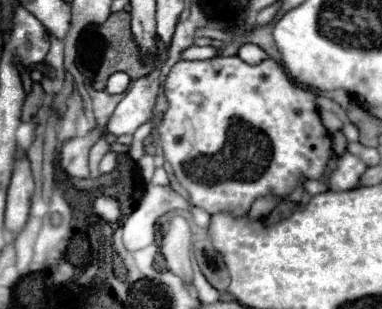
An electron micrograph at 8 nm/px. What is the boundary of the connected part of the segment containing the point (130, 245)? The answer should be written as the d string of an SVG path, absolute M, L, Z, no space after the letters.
M150 185L136 211L128 215L122 225L124 247L128 251L136 251L154 243L152 223L156 223L156 219L174 209L188 209L186 199L170 185Z

